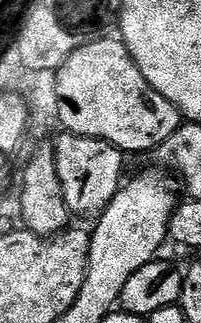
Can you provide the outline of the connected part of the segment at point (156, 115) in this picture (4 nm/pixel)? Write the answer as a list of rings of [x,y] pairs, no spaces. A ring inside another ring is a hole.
[[[99,38],[80,46],[58,67],[56,91],[61,127],[116,146],[123,154],[153,153],[184,123],[184,117],[140,74],[121,39]]]

